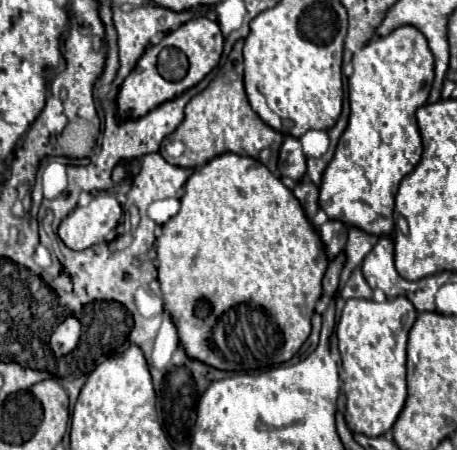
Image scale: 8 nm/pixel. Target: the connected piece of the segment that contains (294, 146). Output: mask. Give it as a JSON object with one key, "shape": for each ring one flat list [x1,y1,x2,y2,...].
{"shape":[[285,136,285,142,279,150,279,166,283,176,291,176,293,180,303,178,305,174,305,154,301,150,301,142,295,136]]}

